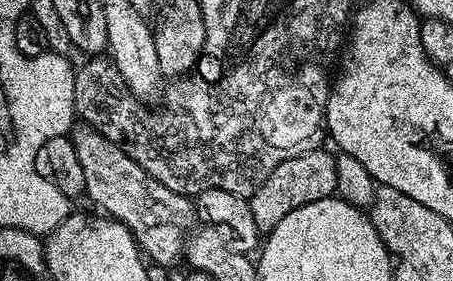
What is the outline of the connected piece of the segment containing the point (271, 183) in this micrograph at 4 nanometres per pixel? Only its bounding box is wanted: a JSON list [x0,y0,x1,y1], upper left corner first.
[248,147,337,231]

